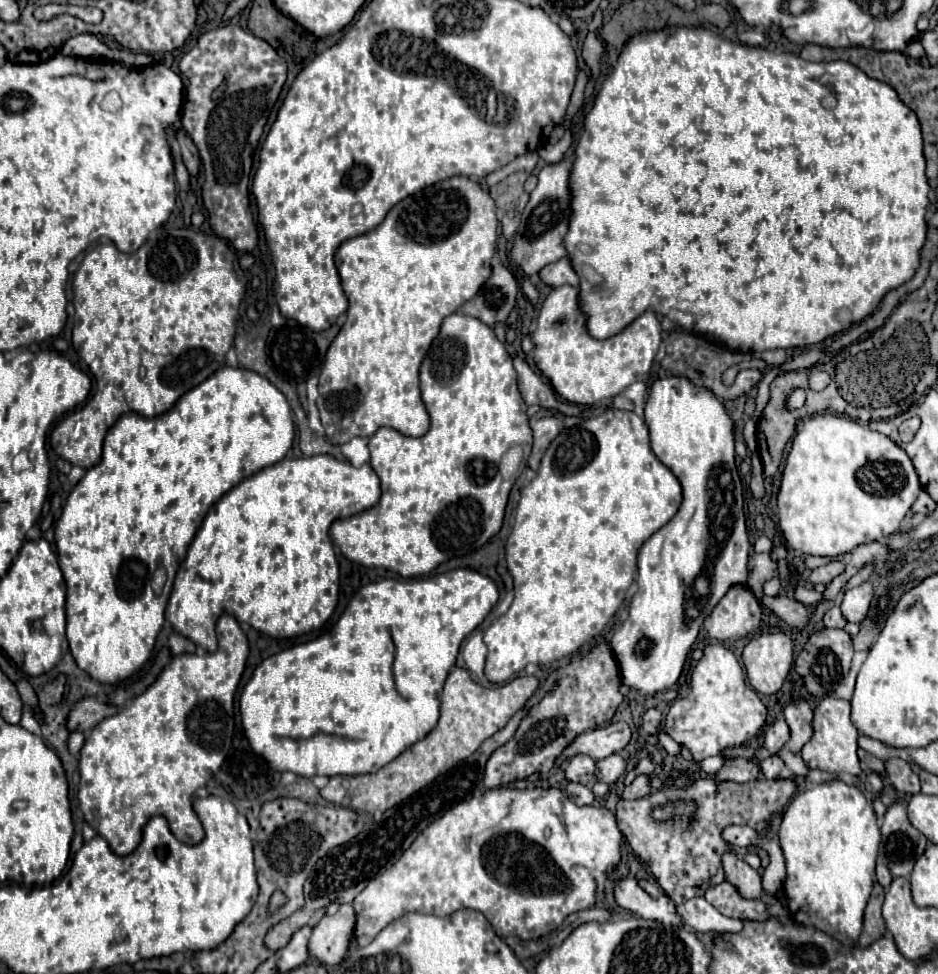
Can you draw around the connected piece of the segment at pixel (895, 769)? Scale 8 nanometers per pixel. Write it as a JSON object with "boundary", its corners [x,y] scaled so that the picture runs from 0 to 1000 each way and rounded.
{"boundary":[[[947,779],[945,781],[945,800],[964,816],[974,816],[981,812],[981,800],[970,790],[964,779]]]}

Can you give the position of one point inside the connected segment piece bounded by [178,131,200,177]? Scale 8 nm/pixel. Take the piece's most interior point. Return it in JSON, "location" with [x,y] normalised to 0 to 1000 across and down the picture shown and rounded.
{"location":[203,160]}

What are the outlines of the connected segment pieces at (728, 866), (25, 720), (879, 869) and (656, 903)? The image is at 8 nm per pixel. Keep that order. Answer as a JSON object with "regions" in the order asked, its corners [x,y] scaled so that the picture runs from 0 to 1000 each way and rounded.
{"regions":[[[[774,876],[774,880],[770,880],[770,886],[772,886],[772,894],[774,894],[774,905],[780,907],[793,923],[812,921],[812,909],[810,909],[812,902],[806,896],[806,892],[802,892],[793,884],[789,884],[785,876]]],[[[25,724],[21,744],[33,753],[45,757],[44,747],[41,740],[36,737],[33,728],[27,724]]],[[[940,884],[934,888],[934,902],[936,902],[936,907],[938,907],[942,913],[947,913],[949,907],[951,907],[951,896],[949,896],[949,892],[947,892]]],[[[674,900],[663,902],[655,911],[655,921],[657,921],[657,927],[661,931],[674,935],[680,941],[699,944],[699,946],[706,946],[706,948],[723,950],[723,952],[729,950],[729,946],[727,946],[727,941],[721,933],[721,927],[710,917],[704,917],[701,923],[697,923]]]]}

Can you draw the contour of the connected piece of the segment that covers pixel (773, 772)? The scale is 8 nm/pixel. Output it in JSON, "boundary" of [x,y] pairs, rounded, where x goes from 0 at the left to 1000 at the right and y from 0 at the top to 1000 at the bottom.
{"boundary":[[[821,775],[819,779],[814,779],[810,783],[810,790],[817,800],[827,800],[832,796],[832,792],[836,790],[836,781],[829,775]]]}

